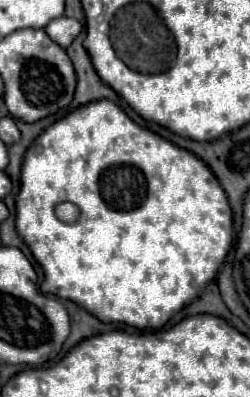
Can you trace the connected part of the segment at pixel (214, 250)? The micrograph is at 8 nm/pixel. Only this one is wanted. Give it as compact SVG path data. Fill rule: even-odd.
M98 100L94 104L86 104L82 108L76 108L62 120L54 122L50 128L46 128L28 148L22 164L22 184L20 192L16 196L16 230L28 244L32 256L44 270L44 282L40 284L42 292L56 294L60 298L72 300L80 304L84 310L88 310L92 316L96 316L100 322L120 322L134 328L162 328L172 314L182 310L186 304L190 304L210 280L216 278L230 246L232 246L232 210L228 206L226 192L222 192L222 186L218 184L216 176L210 172L210 168L196 158L194 154L174 146L172 142L164 140L158 134L152 134L150 130L134 124L122 108L118 108L110 100ZM62 202L72 202L80 208L80 216L76 222L68 224L62 222L54 208Z

